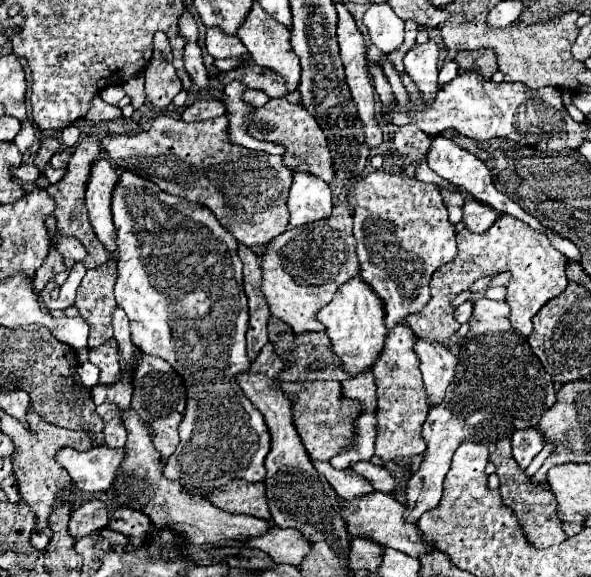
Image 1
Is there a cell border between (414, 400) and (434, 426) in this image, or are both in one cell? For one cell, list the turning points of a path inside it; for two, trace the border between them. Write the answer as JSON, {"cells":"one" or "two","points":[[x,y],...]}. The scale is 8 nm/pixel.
{"cells":"two","points":[[423,454],[427,450],[427,444],[424,438],[422,438],[421,431],[424,422],[426,421],[428,414],[430,413],[431,407]]}

